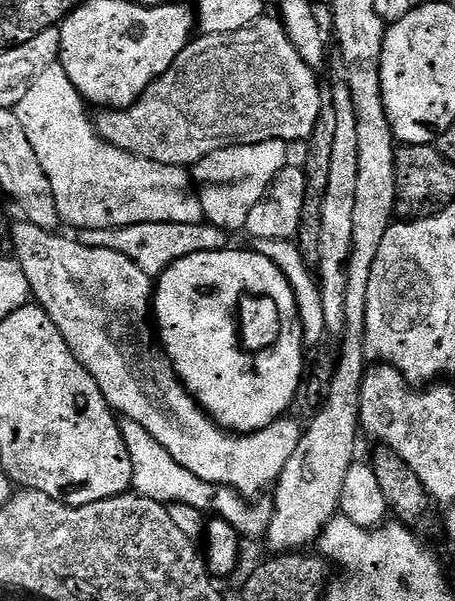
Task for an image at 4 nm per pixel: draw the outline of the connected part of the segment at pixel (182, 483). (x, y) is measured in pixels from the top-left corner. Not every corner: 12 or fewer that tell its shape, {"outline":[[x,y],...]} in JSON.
{"outline":[[119,424],[132,488],[163,504],[215,510],[215,487],[141,425]]}

